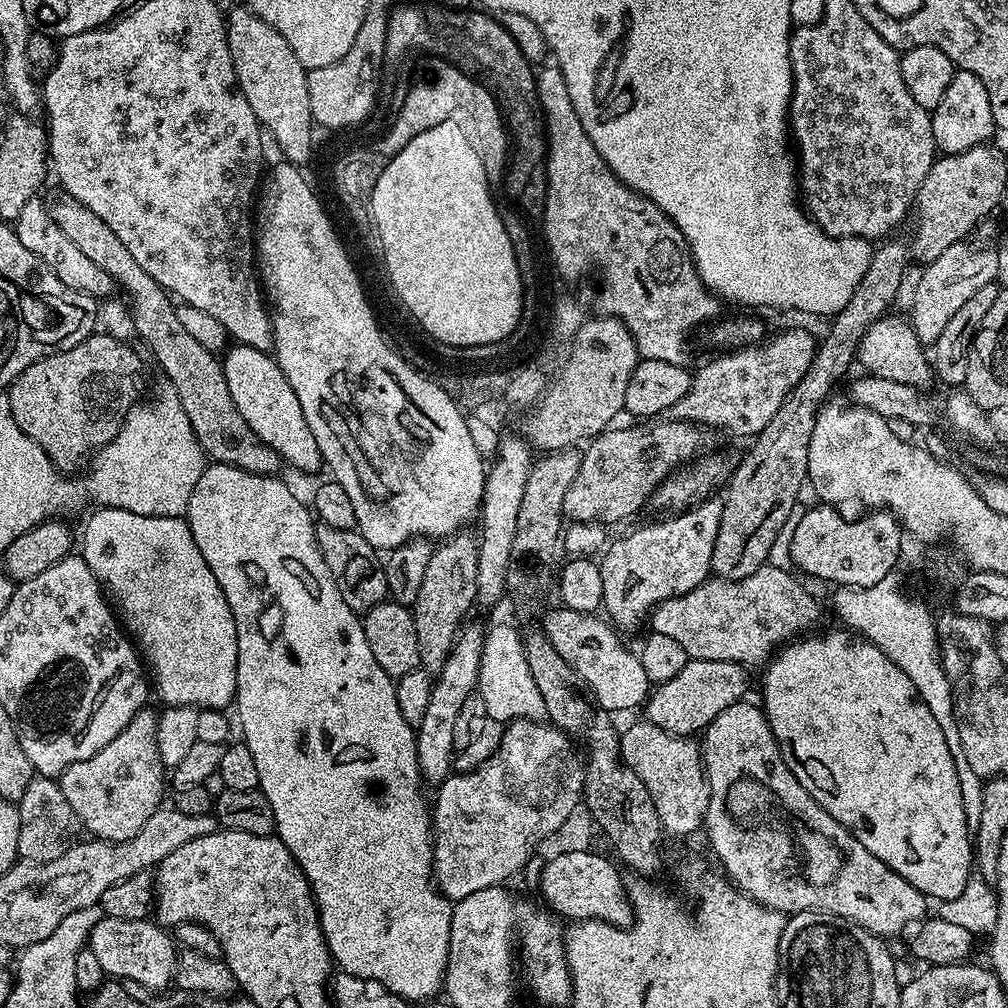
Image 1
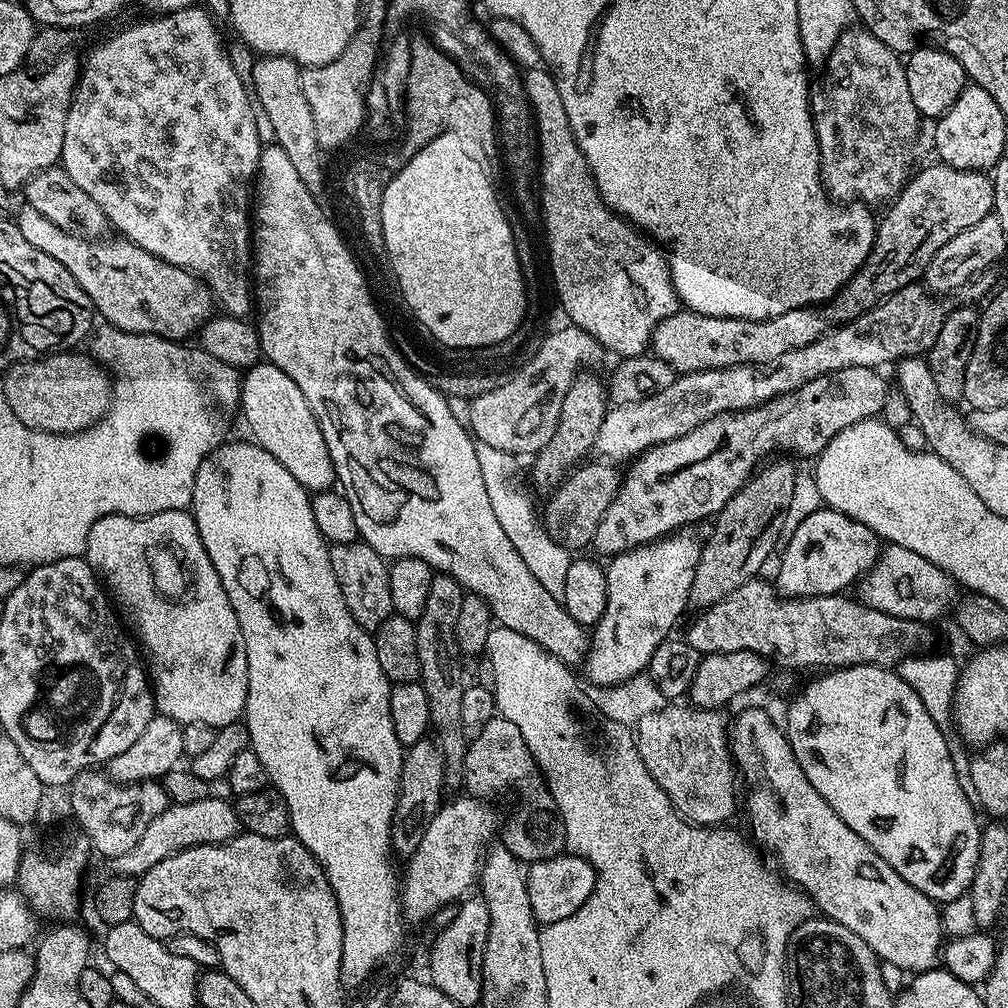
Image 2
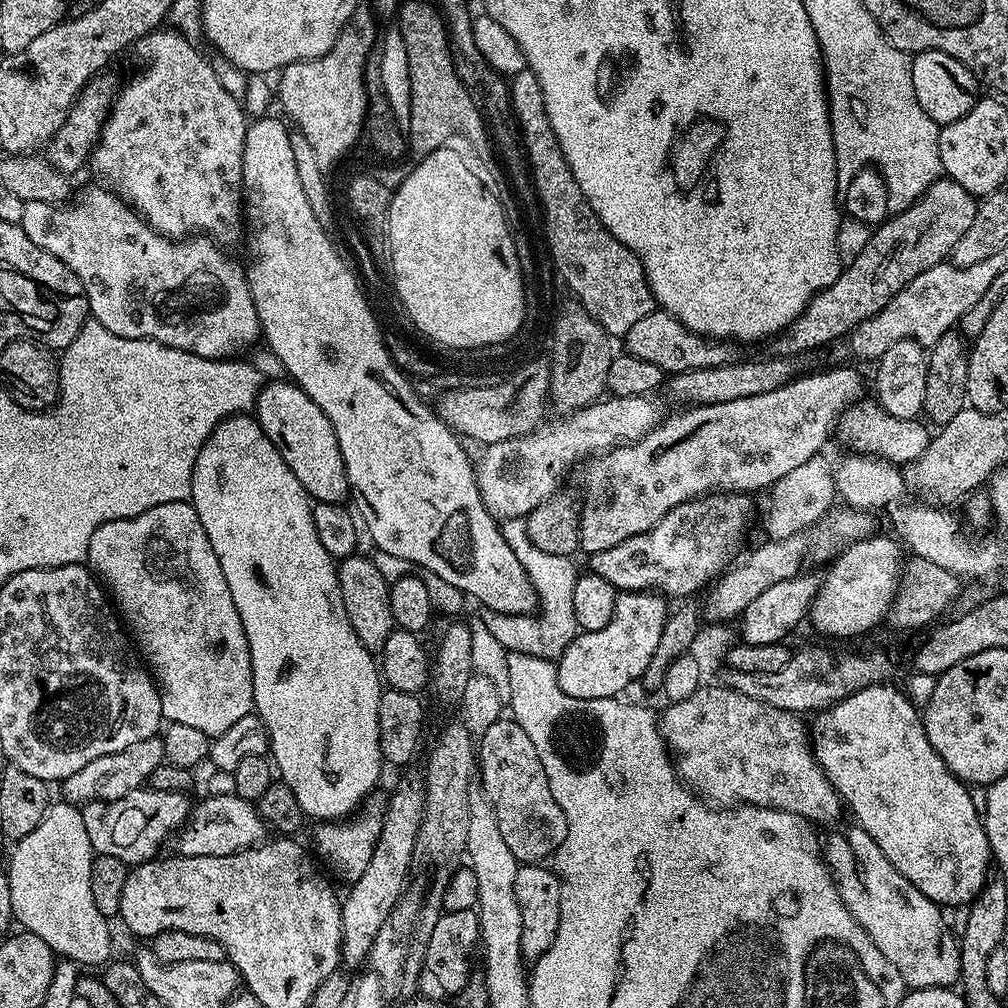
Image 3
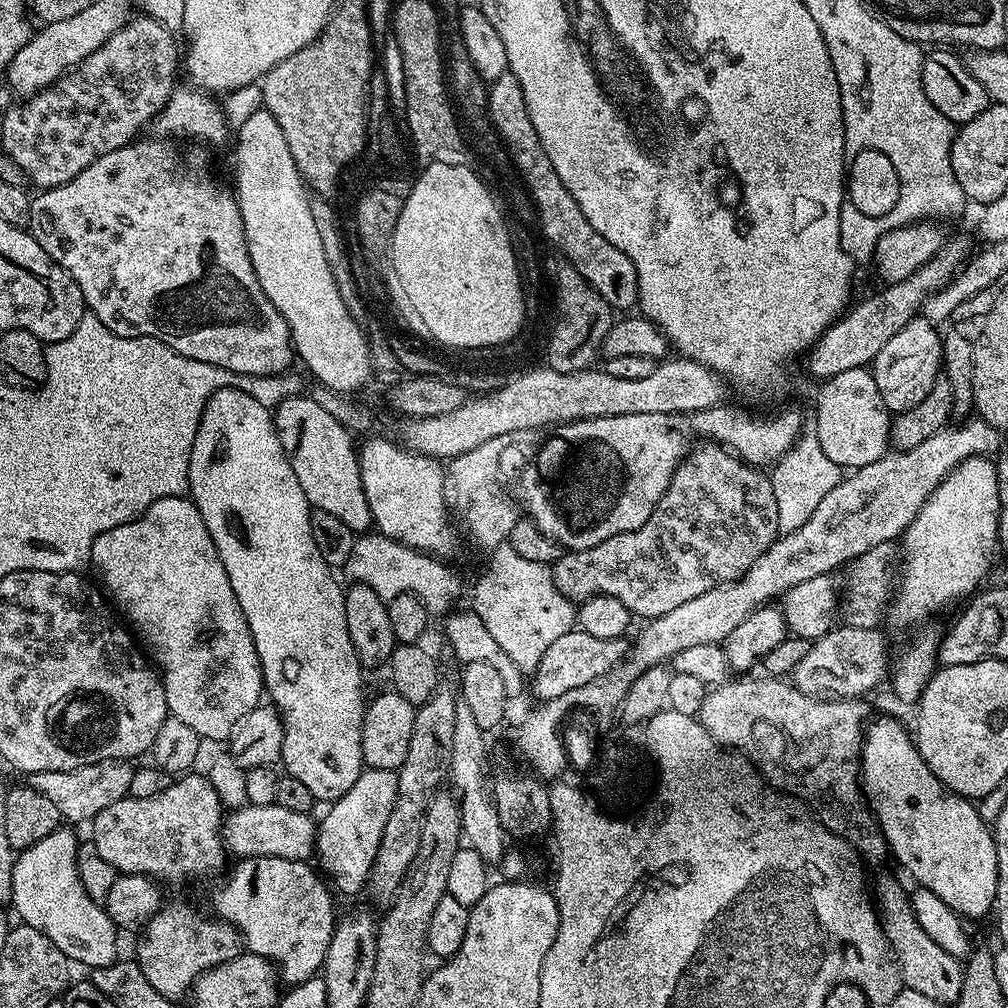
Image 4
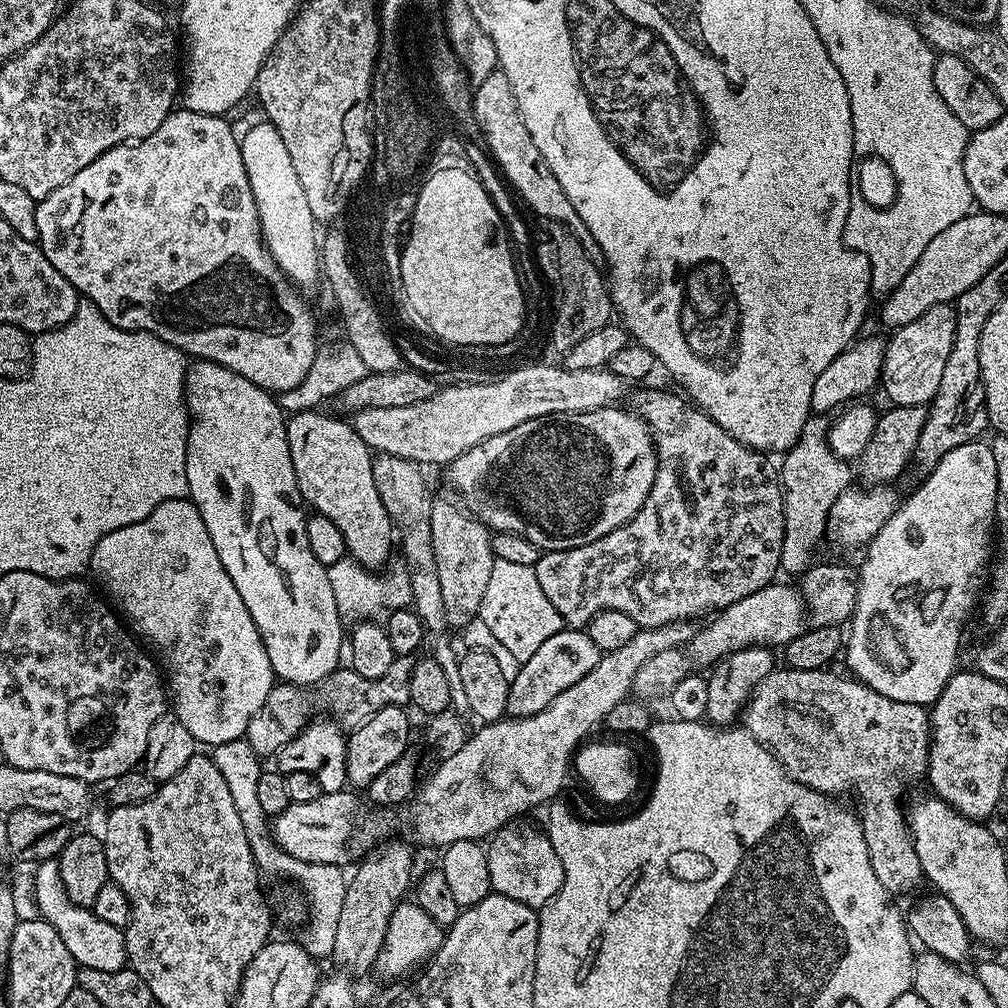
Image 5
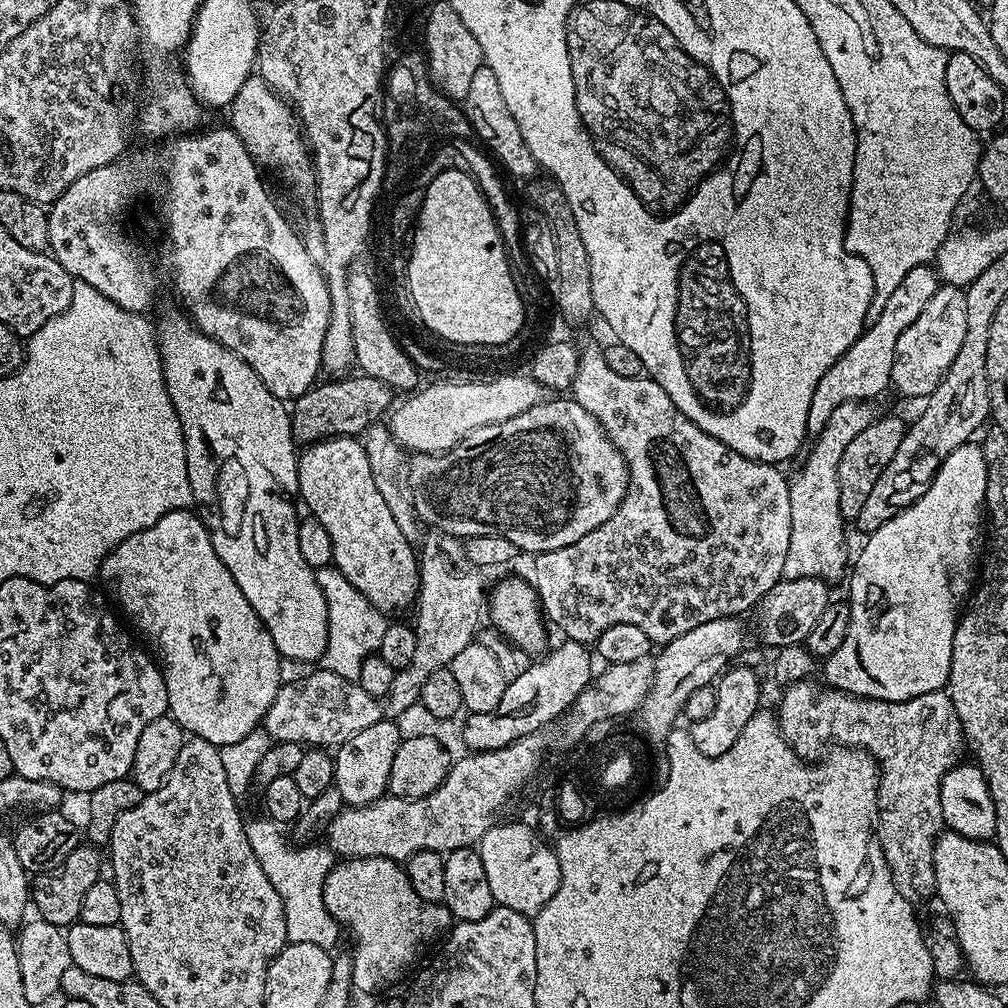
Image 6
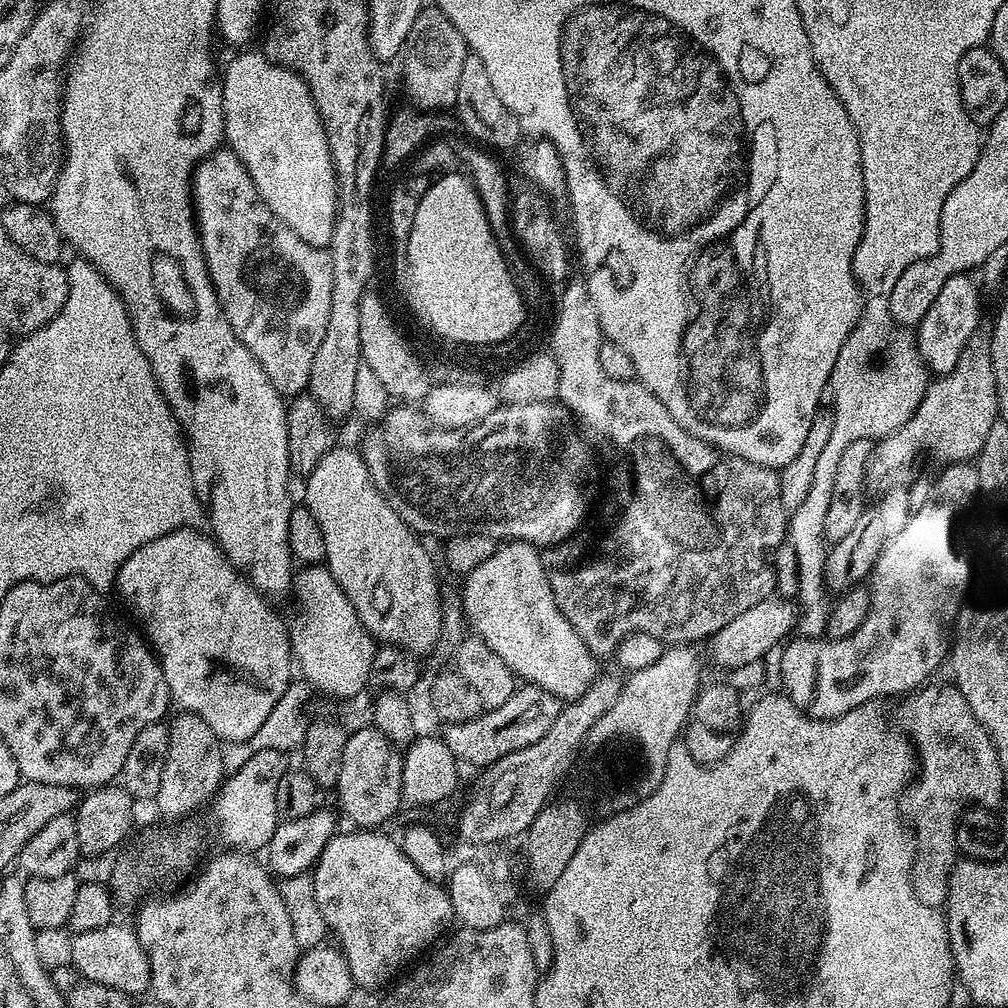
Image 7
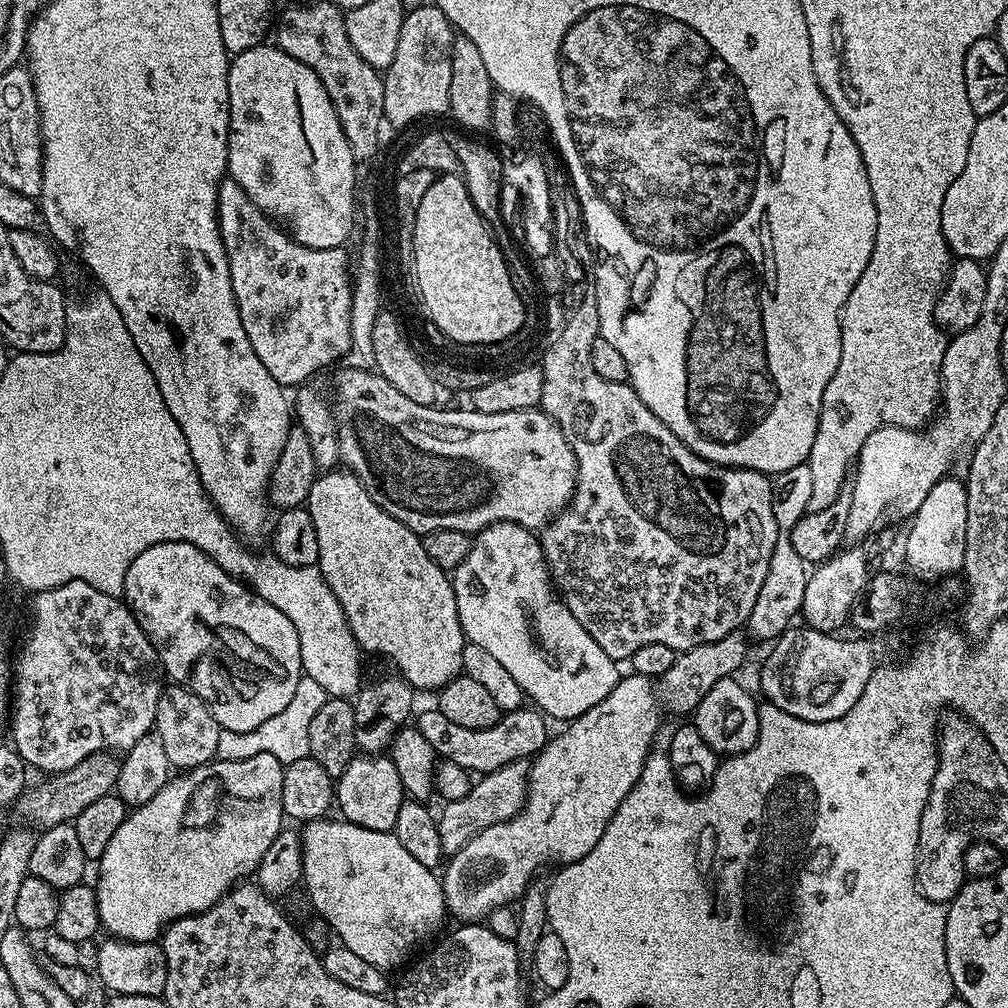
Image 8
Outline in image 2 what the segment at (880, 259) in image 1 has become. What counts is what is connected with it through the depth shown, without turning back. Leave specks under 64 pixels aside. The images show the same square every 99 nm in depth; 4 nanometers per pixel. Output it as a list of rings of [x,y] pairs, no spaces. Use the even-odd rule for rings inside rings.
[[[769,459],[757,468],[751,478],[736,491],[734,498],[730,498],[730,502],[726,502],[726,506],[722,506],[722,510],[711,521],[712,533],[708,541],[703,541],[698,566],[694,570],[689,609],[704,611],[740,589],[747,580],[757,579],[768,555],[777,551],[785,535],[784,524],[788,520],[790,498],[794,498],[794,482],[798,475],[795,459],[780,459],[784,460]]]

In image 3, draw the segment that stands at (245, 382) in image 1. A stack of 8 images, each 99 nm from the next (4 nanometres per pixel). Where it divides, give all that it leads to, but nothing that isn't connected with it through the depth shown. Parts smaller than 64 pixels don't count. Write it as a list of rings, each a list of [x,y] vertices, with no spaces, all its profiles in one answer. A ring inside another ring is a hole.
[[[291,379],[265,383],[256,395],[254,415],[262,426],[266,438],[274,442],[282,462],[294,470],[298,482],[302,482],[313,501],[322,504],[344,504],[349,499],[346,466],[342,462],[342,450],[338,450],[338,438],[330,418]]]

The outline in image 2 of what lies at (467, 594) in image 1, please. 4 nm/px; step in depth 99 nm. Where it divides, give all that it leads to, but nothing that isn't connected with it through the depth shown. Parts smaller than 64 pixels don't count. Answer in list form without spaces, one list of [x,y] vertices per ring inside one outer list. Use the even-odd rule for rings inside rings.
[[[433,575],[426,606],[420,617],[414,621],[418,638],[419,683],[423,684],[426,690],[426,698],[430,702],[431,727],[435,731],[437,728],[440,732],[455,733],[462,718],[462,694],[466,684],[465,681],[460,681],[460,668],[456,665],[459,649],[455,640],[455,626],[465,595],[465,589],[461,588],[453,576]]]

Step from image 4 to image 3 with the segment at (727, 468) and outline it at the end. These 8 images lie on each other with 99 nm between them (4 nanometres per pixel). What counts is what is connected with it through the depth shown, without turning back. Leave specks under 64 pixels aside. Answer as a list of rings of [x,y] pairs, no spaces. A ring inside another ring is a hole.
[[[714,492],[682,502],[650,530],[634,534],[634,538],[610,546],[610,550],[591,553],[587,567],[620,592],[693,597],[694,592],[707,589],[737,559],[736,547],[752,512],[752,500],[743,492]]]

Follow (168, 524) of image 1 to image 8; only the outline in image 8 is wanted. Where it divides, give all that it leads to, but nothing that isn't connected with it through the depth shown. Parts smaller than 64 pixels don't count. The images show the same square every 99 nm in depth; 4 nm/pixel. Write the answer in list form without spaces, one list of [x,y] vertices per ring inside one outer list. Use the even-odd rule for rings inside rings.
[[[185,540],[162,542],[142,550],[142,554],[138,554],[138,558],[134,558],[134,562],[130,562],[130,570],[126,570],[123,599],[132,609],[132,613],[136,615],[136,621],[142,626],[142,630],[150,638],[152,645],[156,647],[167,679],[173,685],[189,688],[198,698],[202,698],[202,702],[208,707],[210,714],[214,714],[214,718],[224,732],[249,732],[262,726],[262,722],[266,722],[266,718],[274,718],[274,714],[282,714],[282,710],[286,710],[286,706],[290,706],[290,702],[294,698],[294,690],[302,675],[300,643],[298,642],[298,630],[294,630],[294,622],[290,622],[290,618],[286,618],[286,614],[282,614],[282,610],[278,610],[278,606],[270,606],[270,602],[257,596],[248,585],[228,576],[226,570],[222,570],[222,566],[218,566],[218,562],[214,562],[206,554],[202,554],[202,550],[190,546],[190,542]]]

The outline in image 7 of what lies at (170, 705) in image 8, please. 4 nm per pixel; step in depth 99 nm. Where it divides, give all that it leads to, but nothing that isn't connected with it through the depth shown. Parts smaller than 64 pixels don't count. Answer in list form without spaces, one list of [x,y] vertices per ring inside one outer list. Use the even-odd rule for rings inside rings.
[[[183,710],[175,713],[168,724],[170,746],[166,750],[166,762],[162,766],[162,786],[158,786],[158,794],[154,805],[168,820],[180,820],[187,812],[209,803],[220,790],[225,779],[224,748],[220,737],[198,718],[198,714]]]

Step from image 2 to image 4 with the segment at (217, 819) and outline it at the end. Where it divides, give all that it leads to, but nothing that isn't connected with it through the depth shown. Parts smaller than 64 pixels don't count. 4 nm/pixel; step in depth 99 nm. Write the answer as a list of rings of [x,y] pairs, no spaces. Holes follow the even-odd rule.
[[[247,803],[242,808],[231,809],[225,815],[222,835],[224,847],[236,858],[269,856],[307,861],[316,850],[317,821],[307,812],[286,810],[281,804],[254,806]]]

